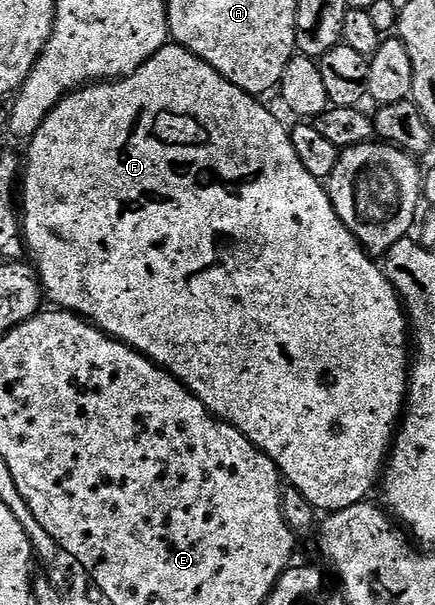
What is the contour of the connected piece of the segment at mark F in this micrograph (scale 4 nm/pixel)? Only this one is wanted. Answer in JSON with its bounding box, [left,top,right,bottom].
[20,44,412,512]

